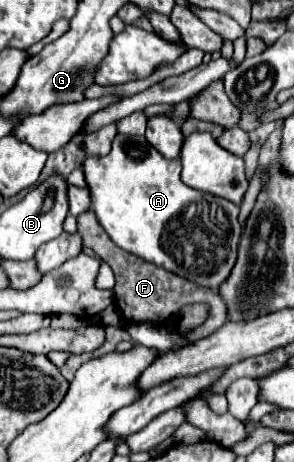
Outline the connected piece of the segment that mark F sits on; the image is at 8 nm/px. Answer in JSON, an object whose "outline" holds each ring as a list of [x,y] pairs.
{"outline":[[[92,210],[80,214],[78,218],[78,234],[82,236],[84,246],[88,246],[90,250],[96,252],[98,258],[102,258],[114,272],[116,276],[116,286],[114,286],[114,302],[120,308],[124,320],[128,322],[152,322],[152,324],[166,324],[172,318],[178,316],[178,312],[188,306],[188,304],[208,304],[208,318],[202,326],[184,332],[184,338],[190,342],[196,342],[200,338],[210,336],[212,332],[216,332],[224,322],[226,322],[226,306],[222,302],[222,298],[218,296],[218,290],[210,290],[210,288],[202,288],[196,286],[172,272],[166,272],[162,268],[156,268],[152,264],[146,264],[142,260],[138,260],[136,256],[132,256],[130,252],[124,252],[122,248],[116,248],[116,244],[112,244],[112,240],[106,236],[104,228],[100,228],[100,222],[96,220],[96,214]]]}

